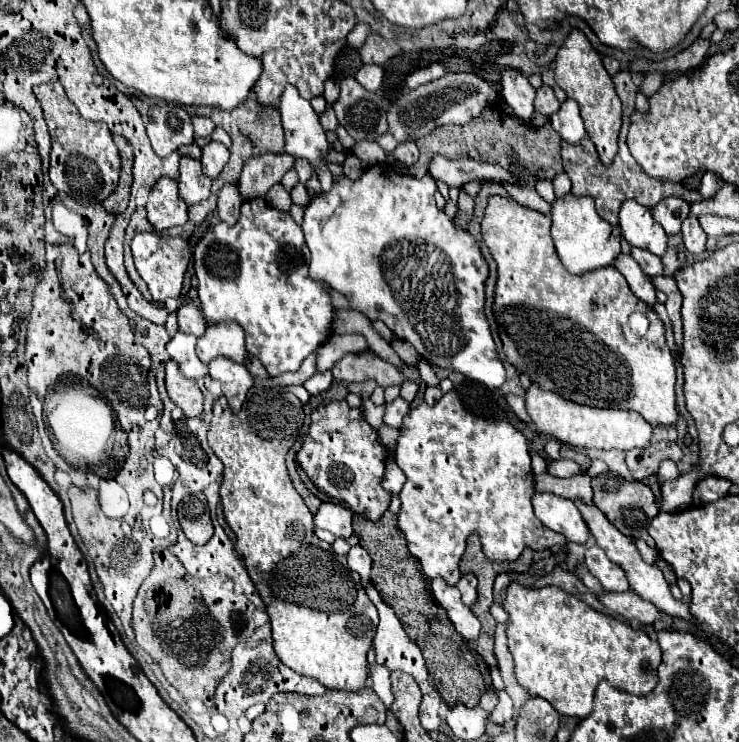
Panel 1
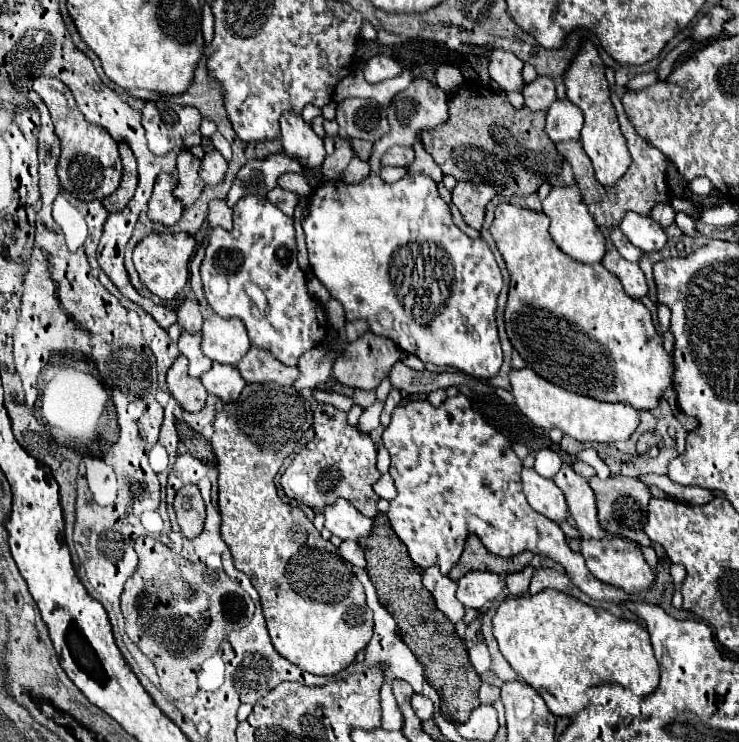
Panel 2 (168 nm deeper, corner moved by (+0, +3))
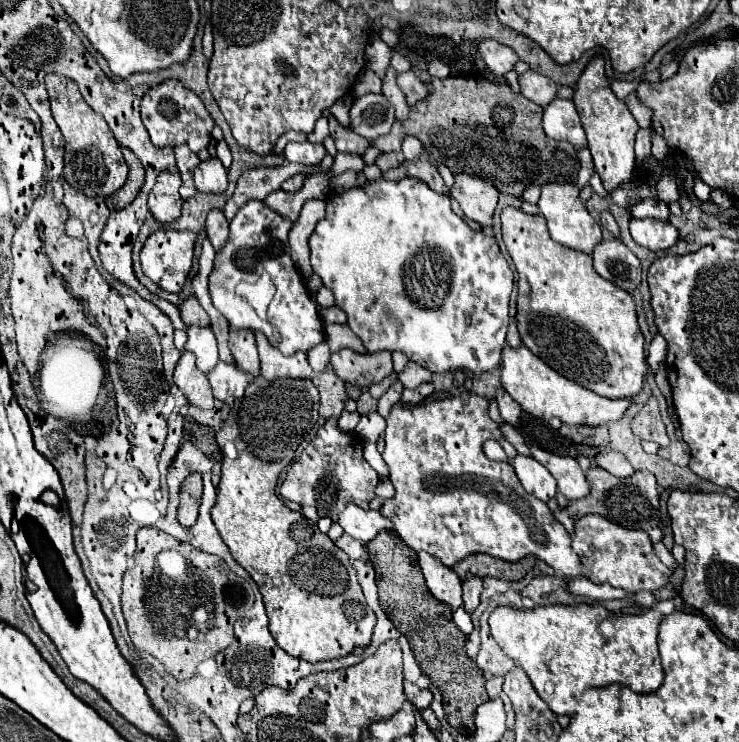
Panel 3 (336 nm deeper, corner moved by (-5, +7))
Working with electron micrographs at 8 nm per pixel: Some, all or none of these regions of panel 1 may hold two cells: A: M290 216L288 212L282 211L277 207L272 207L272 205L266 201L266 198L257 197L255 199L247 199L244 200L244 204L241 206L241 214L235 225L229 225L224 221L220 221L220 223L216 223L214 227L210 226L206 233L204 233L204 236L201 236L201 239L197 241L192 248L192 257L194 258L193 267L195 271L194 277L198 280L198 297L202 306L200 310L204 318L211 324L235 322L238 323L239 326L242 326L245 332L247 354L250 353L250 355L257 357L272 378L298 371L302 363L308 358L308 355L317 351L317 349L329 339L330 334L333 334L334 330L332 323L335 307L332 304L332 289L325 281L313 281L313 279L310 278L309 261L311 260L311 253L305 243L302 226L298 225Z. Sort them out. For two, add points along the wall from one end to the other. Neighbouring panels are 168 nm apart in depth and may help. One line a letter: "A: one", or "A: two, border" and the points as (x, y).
A: one

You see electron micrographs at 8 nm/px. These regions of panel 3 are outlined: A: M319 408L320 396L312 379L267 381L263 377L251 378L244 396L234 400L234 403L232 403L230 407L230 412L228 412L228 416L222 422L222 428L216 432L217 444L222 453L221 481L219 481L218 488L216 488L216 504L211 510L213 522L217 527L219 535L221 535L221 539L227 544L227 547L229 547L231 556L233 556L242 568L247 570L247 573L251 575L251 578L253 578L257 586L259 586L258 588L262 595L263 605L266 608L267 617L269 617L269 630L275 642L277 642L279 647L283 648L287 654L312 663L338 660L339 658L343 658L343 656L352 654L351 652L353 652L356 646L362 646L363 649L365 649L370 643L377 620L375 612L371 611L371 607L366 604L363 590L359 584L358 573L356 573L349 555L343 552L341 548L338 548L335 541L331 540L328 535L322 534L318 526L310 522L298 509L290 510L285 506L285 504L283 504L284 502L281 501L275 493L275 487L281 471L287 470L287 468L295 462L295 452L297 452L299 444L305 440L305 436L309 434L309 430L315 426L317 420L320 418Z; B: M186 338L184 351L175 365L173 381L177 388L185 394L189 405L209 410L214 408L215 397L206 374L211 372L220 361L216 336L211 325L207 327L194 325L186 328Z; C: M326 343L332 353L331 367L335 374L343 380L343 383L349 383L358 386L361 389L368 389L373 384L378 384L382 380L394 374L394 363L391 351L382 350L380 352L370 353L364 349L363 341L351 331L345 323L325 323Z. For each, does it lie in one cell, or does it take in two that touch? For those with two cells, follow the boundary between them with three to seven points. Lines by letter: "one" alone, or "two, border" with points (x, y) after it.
A: one
B: two, border (184, 351), (189, 351), (195, 357), (196, 367), (205, 375)
C: two, border (365, 350), (357, 352), (344, 347), (332, 353)

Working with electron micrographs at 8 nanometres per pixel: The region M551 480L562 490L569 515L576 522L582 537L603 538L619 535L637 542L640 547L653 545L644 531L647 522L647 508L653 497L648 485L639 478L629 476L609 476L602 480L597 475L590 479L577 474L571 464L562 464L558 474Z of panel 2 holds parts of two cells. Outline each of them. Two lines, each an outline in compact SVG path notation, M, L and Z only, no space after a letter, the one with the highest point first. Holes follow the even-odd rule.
M563 463L558 474L551 480L562 490L569 515L576 522L577 530L582 537L611 537L611 534L599 527L596 497L590 488L589 479L577 474L571 464Z
M597 475L589 479L590 488L596 497L597 518L599 527L611 535L619 535L637 542L640 547L653 545L644 531L647 522L647 508L653 497L648 485L639 478L629 476L609 476L602 480Z

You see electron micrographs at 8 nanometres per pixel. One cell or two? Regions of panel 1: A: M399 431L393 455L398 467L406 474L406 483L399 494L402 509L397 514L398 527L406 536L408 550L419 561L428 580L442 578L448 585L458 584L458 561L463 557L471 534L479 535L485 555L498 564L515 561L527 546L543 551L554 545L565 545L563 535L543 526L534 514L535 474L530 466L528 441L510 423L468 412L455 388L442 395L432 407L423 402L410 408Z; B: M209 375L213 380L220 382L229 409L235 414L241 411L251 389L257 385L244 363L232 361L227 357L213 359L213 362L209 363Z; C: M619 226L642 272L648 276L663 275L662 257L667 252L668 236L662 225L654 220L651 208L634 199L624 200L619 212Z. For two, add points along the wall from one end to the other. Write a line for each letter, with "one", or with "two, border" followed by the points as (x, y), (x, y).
A: one
B: one
C: two, border (631, 247), (637, 246), (647, 249), (661, 258)

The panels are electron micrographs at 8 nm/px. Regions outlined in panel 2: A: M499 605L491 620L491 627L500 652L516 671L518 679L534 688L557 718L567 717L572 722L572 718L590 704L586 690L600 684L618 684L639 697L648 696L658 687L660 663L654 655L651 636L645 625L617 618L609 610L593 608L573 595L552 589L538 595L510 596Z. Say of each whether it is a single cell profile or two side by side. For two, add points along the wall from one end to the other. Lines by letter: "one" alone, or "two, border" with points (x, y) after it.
A: one

